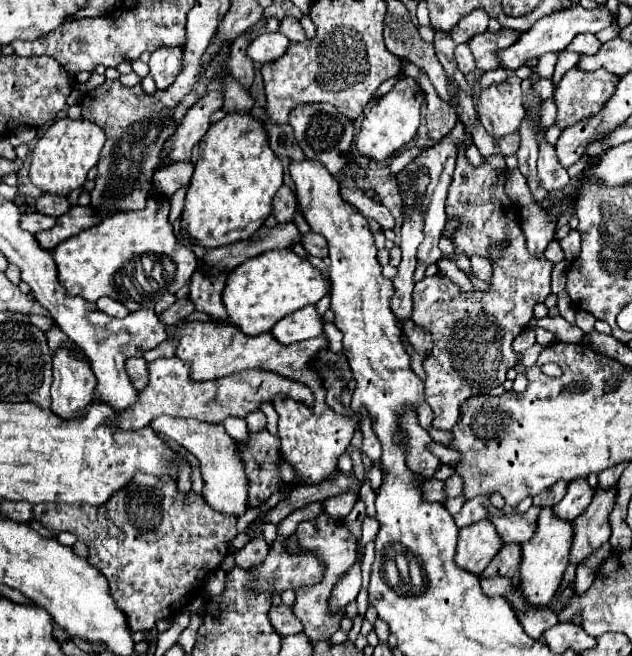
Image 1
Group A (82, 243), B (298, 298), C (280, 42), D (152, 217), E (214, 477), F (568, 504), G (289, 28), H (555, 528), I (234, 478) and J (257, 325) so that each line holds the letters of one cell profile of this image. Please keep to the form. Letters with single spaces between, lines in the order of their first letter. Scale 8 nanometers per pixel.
A D
B J
C
E I
F
G
H

